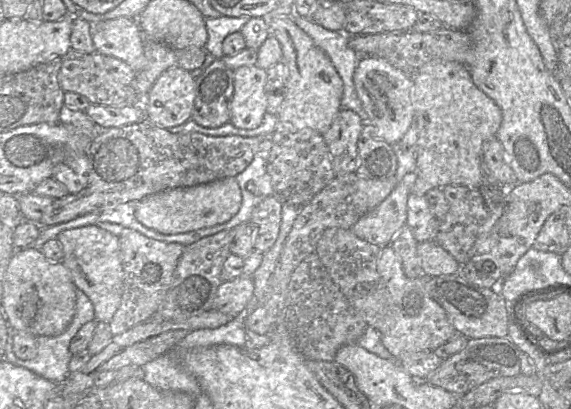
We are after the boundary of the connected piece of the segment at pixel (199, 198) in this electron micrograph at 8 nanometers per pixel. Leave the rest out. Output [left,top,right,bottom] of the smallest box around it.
[135,177,242,234]

